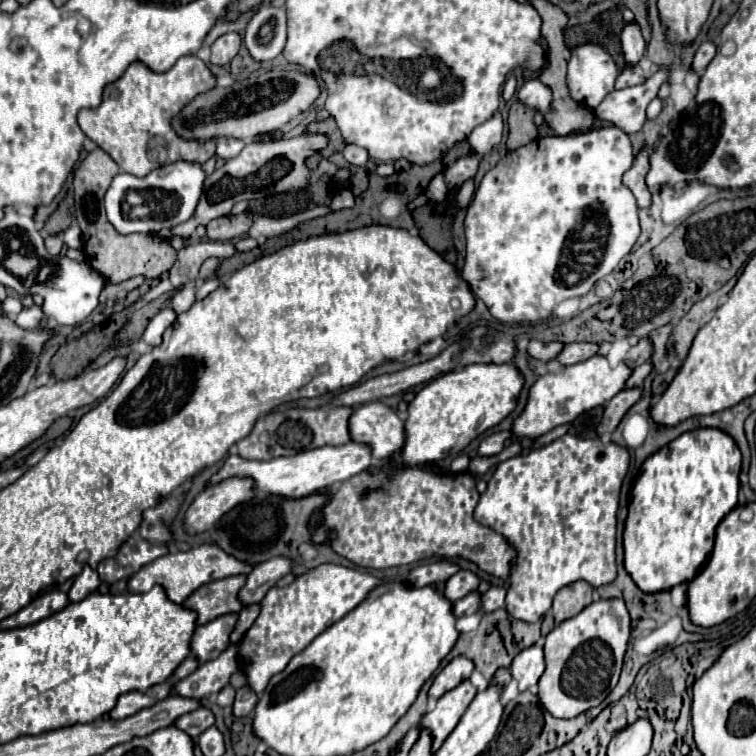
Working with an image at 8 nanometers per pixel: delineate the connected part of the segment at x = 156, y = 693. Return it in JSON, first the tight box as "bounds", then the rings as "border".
{"bounds":[109,683,173,719],"border":[[[171,683],[155,685],[155,687],[151,687],[151,689],[143,691],[143,693],[141,691],[123,693],[123,695],[119,695],[117,705],[109,711],[109,715],[111,715],[111,719],[125,719],[129,715],[135,715],[141,709],[153,707],[155,703],[167,699],[171,693],[173,693],[173,685]]]}

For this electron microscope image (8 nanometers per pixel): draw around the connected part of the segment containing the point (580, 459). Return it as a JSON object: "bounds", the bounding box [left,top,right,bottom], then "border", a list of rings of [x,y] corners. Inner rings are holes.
{"bounds":[475,435,629,623],"border":[[[563,435],[547,447],[531,449],[529,453],[521,453],[497,465],[475,507],[475,519],[503,535],[517,551],[517,559],[511,563],[505,581],[505,609],[513,619],[527,623],[539,621],[547,613],[555,593],[569,583],[587,581],[593,587],[601,587],[615,581],[615,515],[627,469],[629,453],[625,447],[603,443],[601,439],[579,439],[573,435]]]}

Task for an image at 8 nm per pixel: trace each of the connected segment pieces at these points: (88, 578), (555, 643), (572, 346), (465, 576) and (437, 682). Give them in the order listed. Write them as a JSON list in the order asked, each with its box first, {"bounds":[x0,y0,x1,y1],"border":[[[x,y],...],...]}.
[{"bounds":[67,565,101,603],"border":[[[85,565],[83,573],[81,573],[79,577],[75,577],[75,581],[73,581],[73,585],[71,585],[71,589],[69,589],[67,597],[69,597],[69,601],[71,601],[71,603],[83,601],[83,599],[85,599],[89,593],[93,593],[99,585],[101,585],[101,581],[99,581],[97,571],[95,571],[95,569],[91,569],[89,565]]]},{"bounds":[539,599,629,719],"border":[[[599,599],[579,615],[559,623],[545,637],[545,673],[539,679],[541,705],[559,719],[573,719],[597,707],[617,685],[629,643],[629,611],[625,601]]]},{"bounds":[557,343,597,365],"border":[[[569,343],[563,347],[563,351],[557,355],[557,361],[561,365],[575,365],[579,361],[585,361],[597,353],[597,345],[591,343]]]},{"bounds":[443,571,479,601],"border":[[[457,571],[453,577],[447,579],[443,595],[449,601],[457,601],[457,599],[465,597],[467,593],[475,591],[477,585],[479,585],[479,579],[477,579],[475,573],[471,573],[471,571]]]},{"bounds":[429,657,473,699],"border":[[[455,657],[435,679],[433,685],[429,689],[429,697],[439,699],[443,693],[455,689],[461,681],[469,679],[473,671],[473,661],[469,661],[467,657]]]}]

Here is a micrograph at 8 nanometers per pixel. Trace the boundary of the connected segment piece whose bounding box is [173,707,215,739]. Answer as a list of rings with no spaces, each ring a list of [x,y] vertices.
[[[199,707],[199,709],[191,711],[191,713],[181,715],[173,725],[175,725],[177,729],[185,731],[189,737],[197,739],[199,733],[203,733],[203,729],[209,729],[213,723],[215,723],[213,713],[211,713],[209,709],[201,709],[201,707]]]

